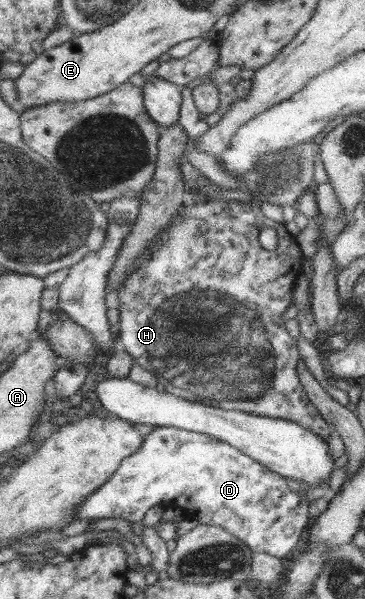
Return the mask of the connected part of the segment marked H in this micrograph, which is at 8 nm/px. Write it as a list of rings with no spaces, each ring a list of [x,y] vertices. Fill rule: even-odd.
[[[212,199],[206,202],[198,202],[194,205],[184,206],[177,217],[170,223],[168,229],[164,230],[158,238],[156,246],[151,248],[152,256],[146,266],[135,272],[127,281],[127,286],[119,290],[121,300],[120,310],[120,345],[125,347],[130,354],[136,358],[136,363],[142,365],[150,372],[158,384],[162,384],[174,396],[182,397],[190,401],[198,401],[213,407],[224,409],[238,409],[242,412],[250,412],[258,415],[268,415],[270,418],[294,421],[304,428],[310,429],[315,435],[321,436],[326,442],[330,438],[330,427],[321,417],[318,409],[309,401],[300,383],[296,366],[302,360],[296,339],[287,333],[285,329],[284,312],[292,304],[292,288],[298,277],[304,273],[303,255],[298,247],[295,237],[289,234],[285,225],[268,219],[262,213],[260,206],[256,203],[243,203],[242,201],[227,201],[226,199]],[[264,228],[274,228],[278,233],[278,246],[275,250],[262,248],[259,242],[259,233]]]

